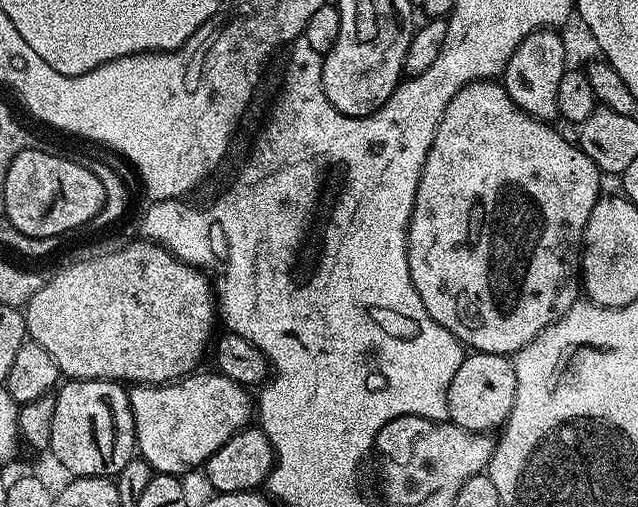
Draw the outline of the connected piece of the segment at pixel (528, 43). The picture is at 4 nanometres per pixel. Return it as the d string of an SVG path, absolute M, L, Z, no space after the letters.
M534 29L516 44L510 61L506 65L502 82L506 93L530 117L552 121L557 118L558 84L562 81L562 73L566 70L564 58L568 51L564 48L564 39L556 29Z

